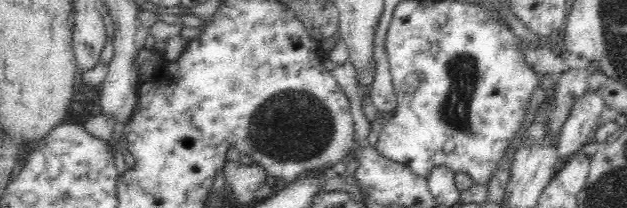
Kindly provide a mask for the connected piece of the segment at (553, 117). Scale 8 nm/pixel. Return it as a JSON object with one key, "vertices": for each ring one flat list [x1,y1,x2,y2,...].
{"vertices":[[589,61,588,66,564,72,556,82,556,89,551,90,552,110,548,117,548,135,552,141,558,141,560,131,571,107,588,89,587,82,593,73,599,72,598,63]]}

